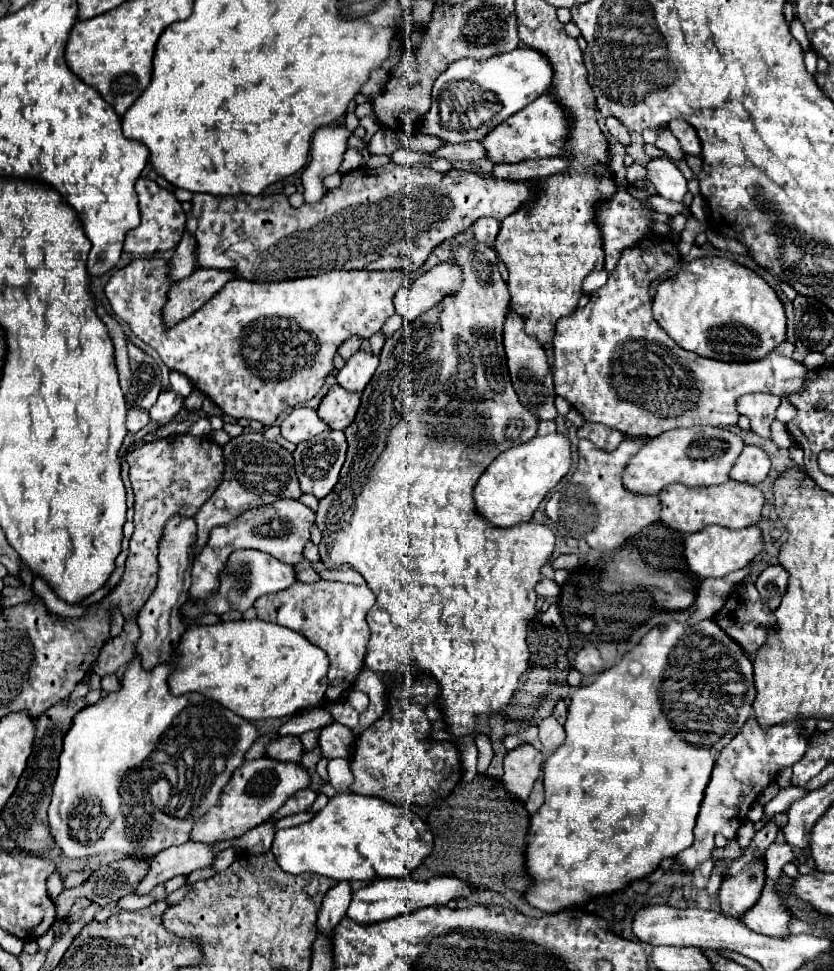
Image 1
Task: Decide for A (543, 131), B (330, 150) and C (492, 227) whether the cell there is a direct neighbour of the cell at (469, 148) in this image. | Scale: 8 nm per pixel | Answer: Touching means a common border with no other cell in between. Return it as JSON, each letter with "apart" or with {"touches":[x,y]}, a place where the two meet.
{"A":{"touches":[483,148]},"B":"apart","C":"apart"}

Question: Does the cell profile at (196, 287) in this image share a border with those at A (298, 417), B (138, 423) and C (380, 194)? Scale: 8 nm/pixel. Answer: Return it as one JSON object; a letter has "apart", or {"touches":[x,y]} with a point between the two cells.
{"A":"apart","B":"apart","C":{"touches":[218,269]}}

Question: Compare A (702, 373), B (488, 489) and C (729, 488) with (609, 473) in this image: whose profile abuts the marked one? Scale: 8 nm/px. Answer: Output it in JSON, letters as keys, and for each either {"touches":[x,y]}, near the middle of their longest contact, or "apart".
{"A":{"touches":[636,436]},"B":{"touches":[550,492]},"C":{"touches":[659,507]}}

